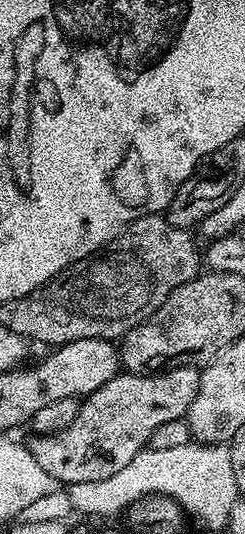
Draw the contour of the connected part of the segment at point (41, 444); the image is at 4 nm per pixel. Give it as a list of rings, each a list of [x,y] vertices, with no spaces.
[[[198,367],[172,368],[162,374],[120,374],[114,376],[105,386],[91,392],[80,403],[79,413],[59,432],[39,434],[29,444],[37,466],[45,470],[60,485],[70,486],[81,482],[97,482],[117,474],[121,466],[129,466],[133,458],[151,443],[153,430],[165,422],[182,420],[199,389]]]

